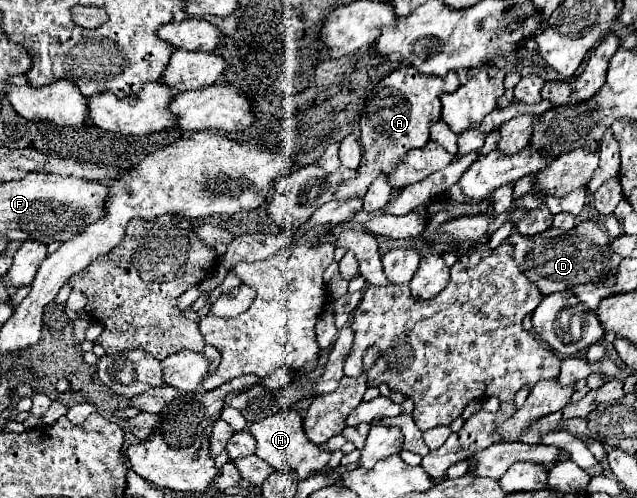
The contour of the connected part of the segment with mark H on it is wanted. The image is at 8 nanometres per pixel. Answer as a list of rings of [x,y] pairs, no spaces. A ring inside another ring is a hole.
[[[293,407],[283,409],[263,421],[255,421],[249,427],[249,431],[257,439],[257,451],[255,451],[257,457],[267,461],[277,471],[295,473],[299,479],[307,479],[311,473],[323,471],[331,459],[329,451],[325,451],[323,447],[319,447],[307,439],[305,431],[303,431],[303,417]]]

